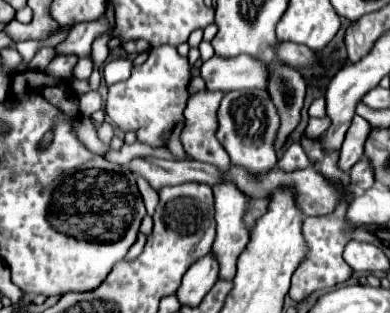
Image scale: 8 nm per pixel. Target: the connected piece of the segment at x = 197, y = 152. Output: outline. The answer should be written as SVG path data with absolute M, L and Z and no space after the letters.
M201 92L189 98L179 140L189 156L199 162L215 164L217 168L221 168L221 172L225 172L229 166L229 156L215 138L217 104L221 96L223 94L219 92Z

